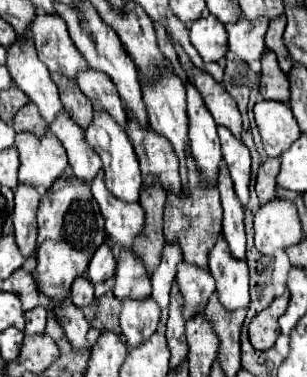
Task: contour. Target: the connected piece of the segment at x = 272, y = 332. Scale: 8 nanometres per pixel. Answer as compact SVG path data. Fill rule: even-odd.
M284 291L262 313L258 313L252 319L248 333L250 333L250 343L254 345L254 349L270 349L270 347L274 347L274 343L276 343L276 339L280 335L278 317L286 311L288 299L290 299L290 293Z

